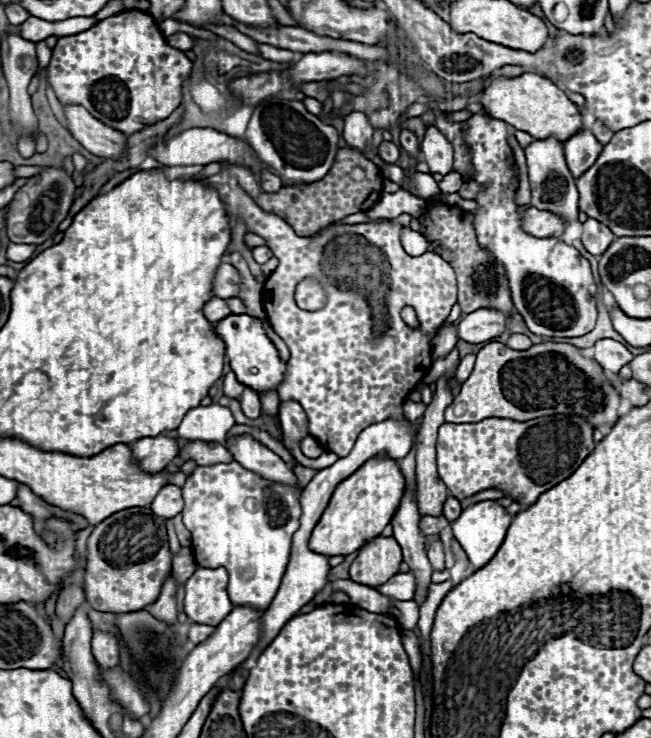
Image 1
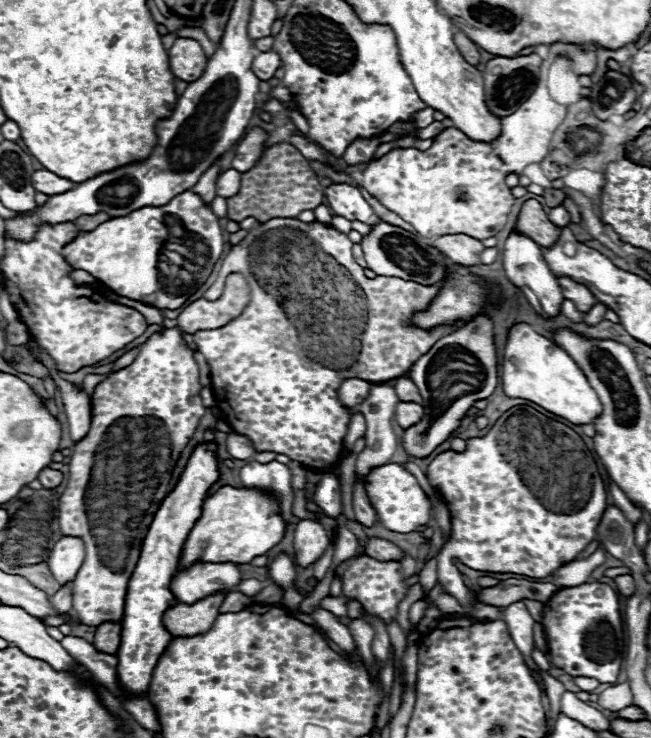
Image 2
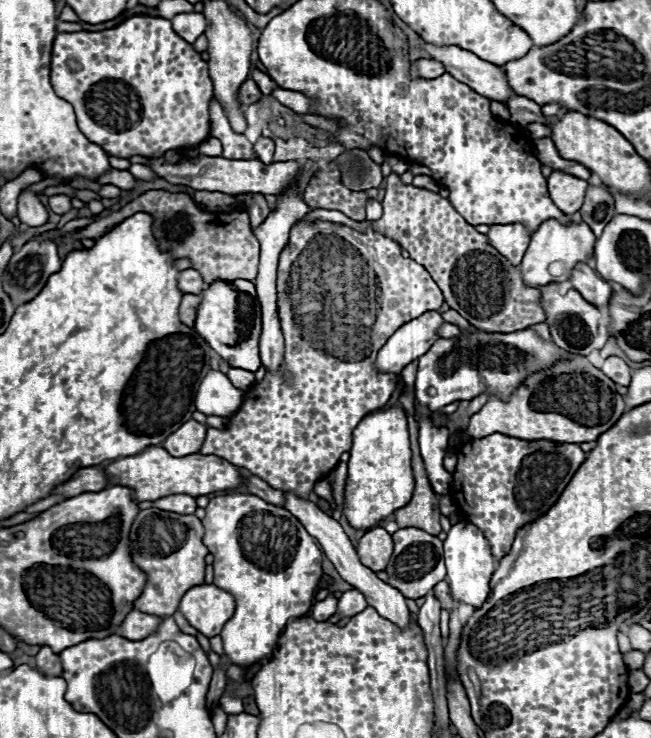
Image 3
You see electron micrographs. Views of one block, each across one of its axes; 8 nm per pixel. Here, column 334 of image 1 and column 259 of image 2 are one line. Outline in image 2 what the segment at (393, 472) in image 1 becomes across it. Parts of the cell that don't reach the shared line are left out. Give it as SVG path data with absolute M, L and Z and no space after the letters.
M222 486L206 498L202 516L196 520L182 546L180 566L192 562L236 562L248 564L252 558L266 554L282 542L288 530L286 520L280 516L280 504L270 492L258 488L232 488Z

